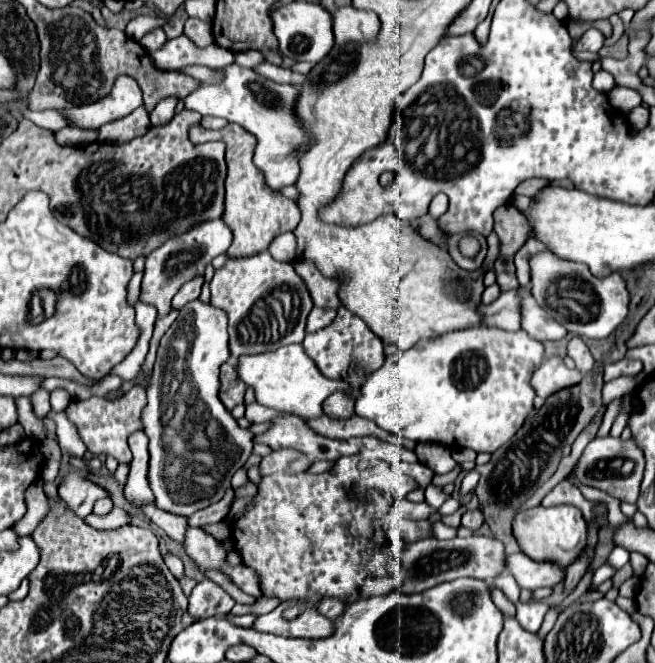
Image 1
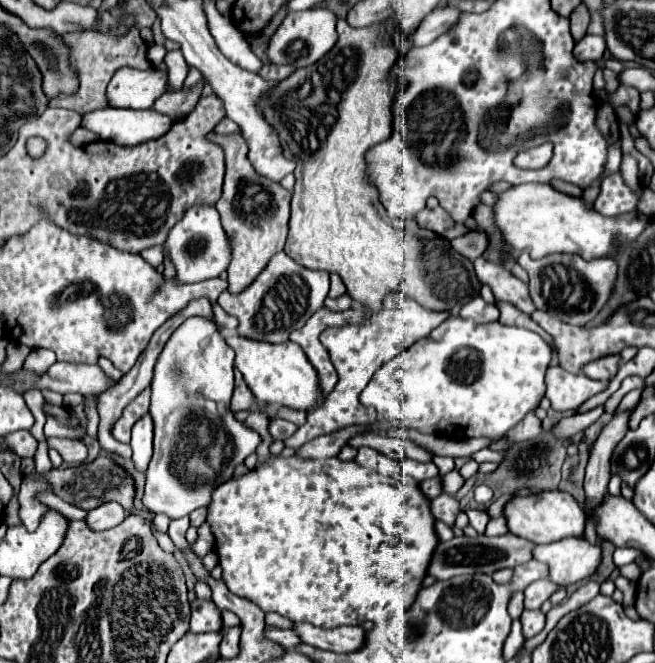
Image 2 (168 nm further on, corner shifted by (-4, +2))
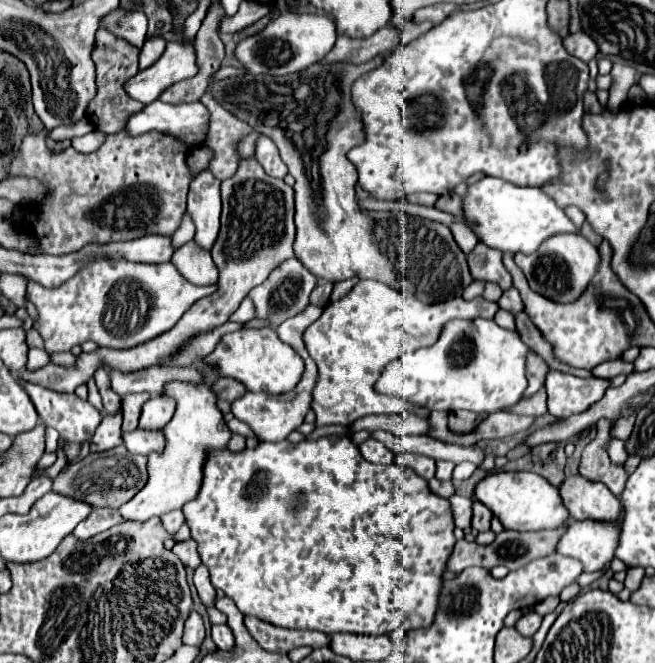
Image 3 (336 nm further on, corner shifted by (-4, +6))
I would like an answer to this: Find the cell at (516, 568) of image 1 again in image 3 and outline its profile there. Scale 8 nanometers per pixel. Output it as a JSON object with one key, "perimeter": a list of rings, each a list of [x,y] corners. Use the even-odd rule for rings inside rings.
{"perimeter":[[[570,521],[556,553],[582,561],[584,573],[602,571],[614,557],[620,527],[598,521]]]}

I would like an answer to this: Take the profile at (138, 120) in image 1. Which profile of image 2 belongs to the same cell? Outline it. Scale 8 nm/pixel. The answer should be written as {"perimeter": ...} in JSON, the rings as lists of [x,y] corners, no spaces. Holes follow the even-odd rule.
{"perimeter":[[[200,79],[194,87],[186,89],[178,89],[178,91],[172,91],[172,93],[164,93],[156,103],[154,103],[154,109],[158,113],[164,113],[172,119],[182,119],[186,117],[198,103],[200,99],[200,93],[202,93],[202,87],[204,87],[204,79]]]}

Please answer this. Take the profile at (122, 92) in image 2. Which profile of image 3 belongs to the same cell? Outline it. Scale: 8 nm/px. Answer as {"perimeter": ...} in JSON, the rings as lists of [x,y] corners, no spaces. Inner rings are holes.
{"perimeter":[[[172,41],[166,45],[164,53],[154,65],[138,71],[132,79],[124,83],[124,91],[132,99],[146,105],[156,101],[162,95],[162,91],[166,91],[166,87],[182,79],[194,77],[196,73],[198,67],[194,57],[194,47]]]}

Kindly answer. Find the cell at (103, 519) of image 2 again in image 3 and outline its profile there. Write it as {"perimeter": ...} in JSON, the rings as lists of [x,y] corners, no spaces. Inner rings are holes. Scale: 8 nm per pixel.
{"perimeter":[[[94,507],[92,513],[80,521],[76,525],[76,529],[72,531],[78,539],[90,539],[118,523],[122,523],[124,519],[118,515],[118,509],[112,509],[112,507]]]}

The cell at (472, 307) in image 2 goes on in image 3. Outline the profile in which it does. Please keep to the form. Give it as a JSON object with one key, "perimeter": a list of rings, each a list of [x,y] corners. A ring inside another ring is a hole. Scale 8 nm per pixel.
{"perimeter":[[[358,281],[356,287],[340,301],[330,301],[324,307],[320,319],[316,319],[306,331],[304,341],[308,353],[318,365],[318,383],[314,387],[312,411],[316,413],[316,427],[322,425],[348,425],[364,415],[384,413],[414,413],[428,417],[428,409],[414,409],[402,399],[388,399],[374,391],[374,383],[380,377],[384,365],[404,353],[418,347],[434,345],[444,323],[448,319],[492,319],[498,311],[498,303],[474,297],[470,301],[458,297],[446,303],[424,305],[414,295],[394,291],[390,285],[378,281]]]}

